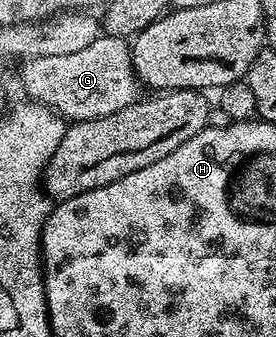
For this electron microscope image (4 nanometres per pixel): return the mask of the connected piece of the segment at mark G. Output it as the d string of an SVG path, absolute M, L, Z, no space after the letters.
M99 34L84 50L73 54L23 59L22 88L35 104L45 104L70 122L95 120L124 110L140 99L132 48L125 39Z

